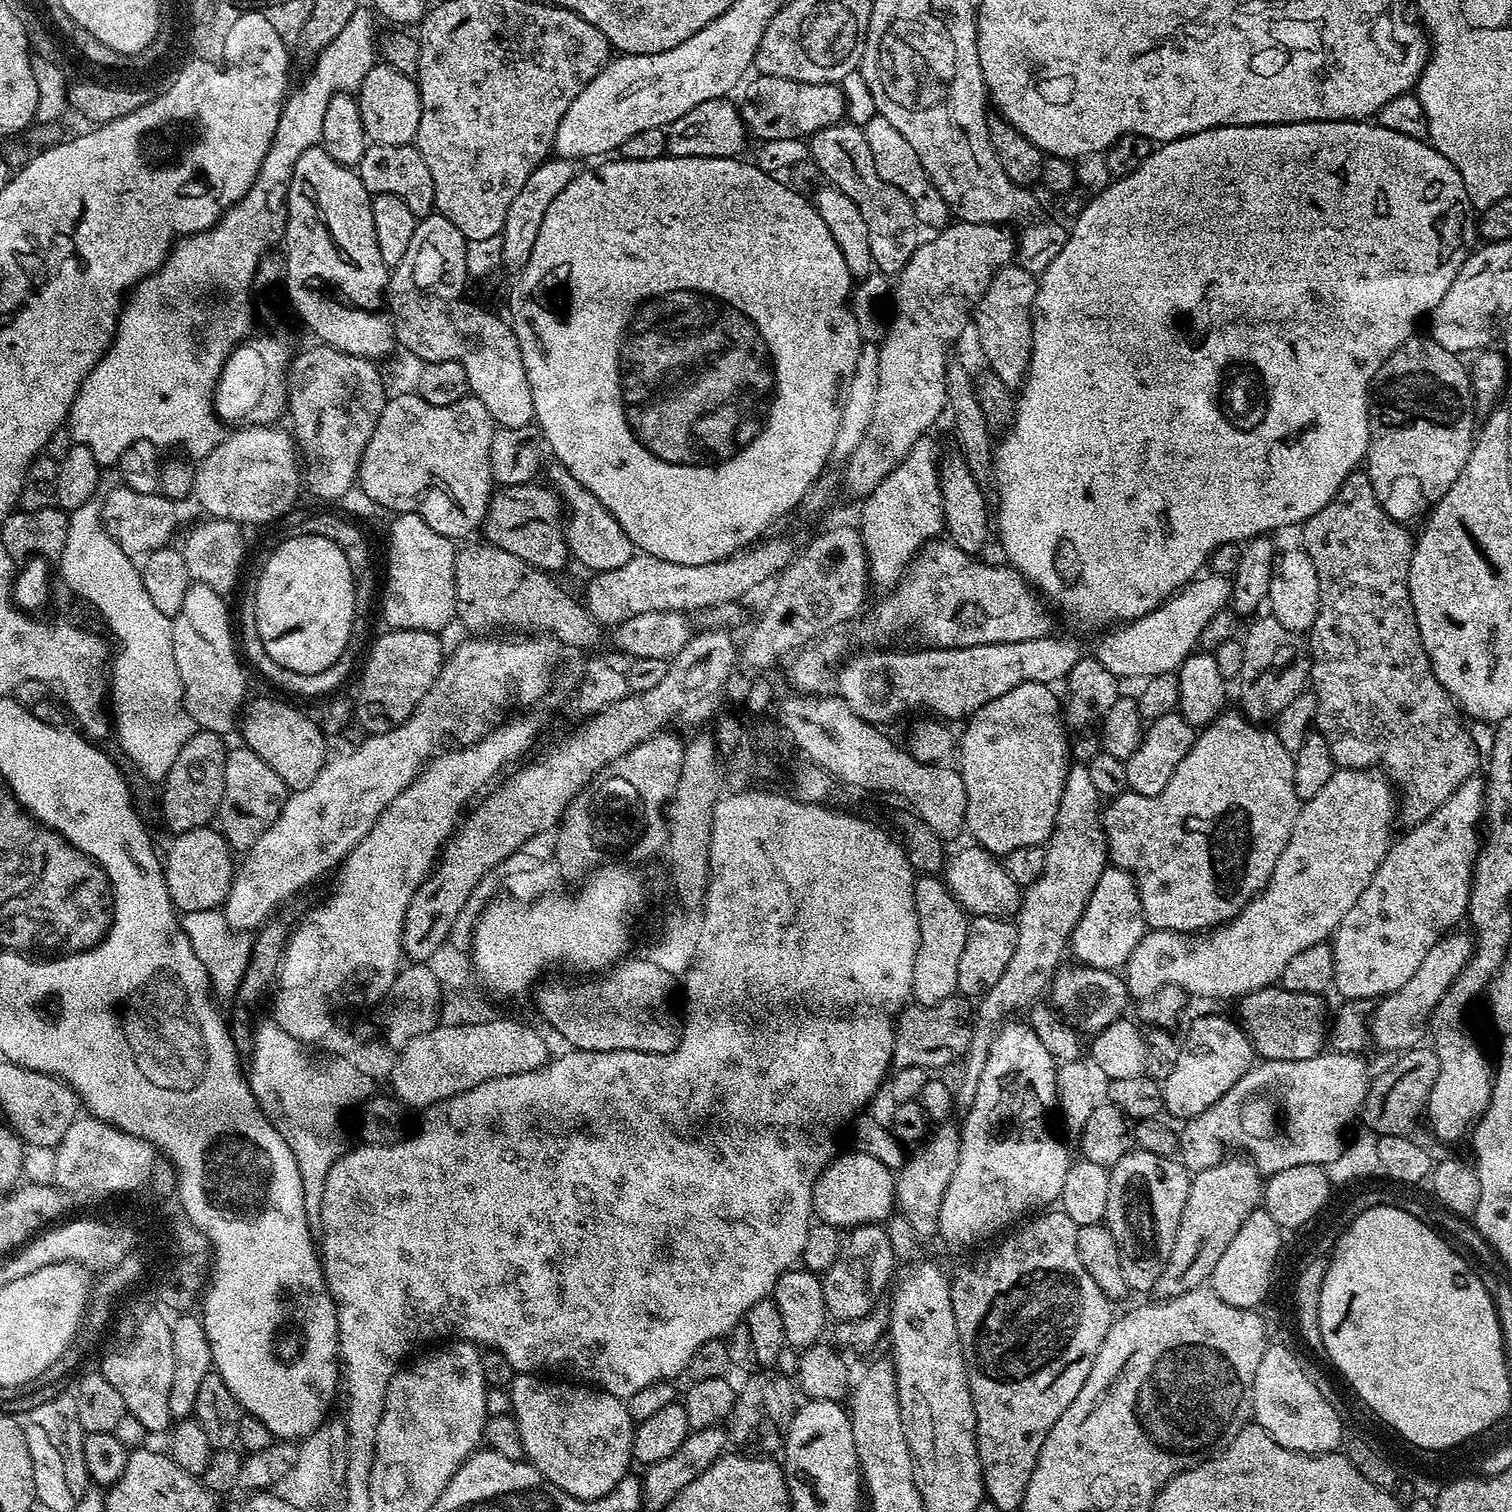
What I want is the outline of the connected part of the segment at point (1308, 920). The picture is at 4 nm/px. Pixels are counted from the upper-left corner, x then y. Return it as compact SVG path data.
M1362 768L1333 771L1330 782L1322 786L1322 791L1301 807L1292 837L1286 842L1268 885L1234 919L1193 936L1186 932L1145 931L1122 968L1129 993L1136 998L1147 998L1167 985L1180 988L1189 997L1209 996L1212 1000L1228 1000L1231 996L1239 998L1273 987L1286 970L1286 962L1290 962L1298 950L1306 950L1306 946L1325 943L1335 933L1342 918L1350 914L1350 906L1362 898L1362 890L1370 886L1370 878L1374 878L1394 839L1392 823L1397 823L1397 820L1397 793L1379 771Z

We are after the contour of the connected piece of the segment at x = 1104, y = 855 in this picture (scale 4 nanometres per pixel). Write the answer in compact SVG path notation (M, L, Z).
M1073 763L1069 767L1064 779L1062 798L1058 802L1058 814L1056 825L1052 827L1052 835L1046 841L1044 849L1046 854L1046 866L1038 878L1036 884L1023 889L1020 897L1020 907L1014 916L1016 925L1016 945L1014 946L1014 958L1010 958L1010 966L1002 970L1002 978L990 986L982 999L975 1005L974 1027L972 1029L971 1051L979 1054L987 1053L993 1039L1002 1025L1009 1019L1011 1012L1019 1008L1027 1009L1033 1002L1039 1001L1040 996L1049 991L1053 975L1060 968L1069 947L1074 926L1082 918L1082 910L1090 902L1090 894L1094 894L1094 886L1098 886L1098 878L1102 878L1105 868L1109 867L1108 838L1104 835L1104 821L1102 819L1102 800L1098 790L1094 790L1094 781L1090 778L1090 770L1087 763Z

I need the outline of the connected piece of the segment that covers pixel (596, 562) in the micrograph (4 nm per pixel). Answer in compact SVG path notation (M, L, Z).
M558 462L547 467L548 481L565 504L567 517L565 536L571 557L576 559L591 573L609 572L624 566L636 554L636 547L630 537L622 530L618 520L599 502L564 466Z

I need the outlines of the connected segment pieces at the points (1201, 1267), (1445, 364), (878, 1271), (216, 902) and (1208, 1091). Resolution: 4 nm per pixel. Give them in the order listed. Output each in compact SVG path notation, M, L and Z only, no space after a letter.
M1232 1154L1214 1166L1195 1173L1188 1185L1182 1222L1178 1222L1178 1234L1174 1234L1174 1250L1170 1250L1151 1295L1157 1301L1172 1300L1195 1288L1205 1287L1212 1279L1214 1266L1218 1266L1218 1258L1222 1258L1234 1234L1242 1230L1242 1222L1257 1211L1261 1200L1262 1177L1247 1158Z
M1413 334L1386 358L1372 379L1368 394L1368 455L1366 471L1378 502L1392 520L1409 522L1419 512L1427 513L1447 494L1462 474L1472 453L1478 416L1472 399L1472 379L1461 357L1443 349L1428 334Z
M879 1223L858 1225L841 1239L838 1256L828 1272L823 1273L822 1294L826 1298L826 1310L833 1321L857 1320L870 1314L881 1303L884 1291L893 1283L892 1271L898 1268L887 1227Z
M215 827L195 828L179 833L176 840L168 848L168 857L163 857L162 867L164 870L164 881L168 887L168 893L172 899L172 907L185 912L211 912L219 909L225 903L230 894L234 875L233 849L228 847L228 841Z
M1200 1016L1182 1036L1178 1062L1174 1062L1174 1070L1170 1070L1162 1082L1164 1112L1169 1117L1180 1116L1179 1119L1185 1121L1202 1114L1202 1110L1214 1106L1214 1102L1252 1068L1252 1041L1233 1017L1232 1020L1228 1016Z

